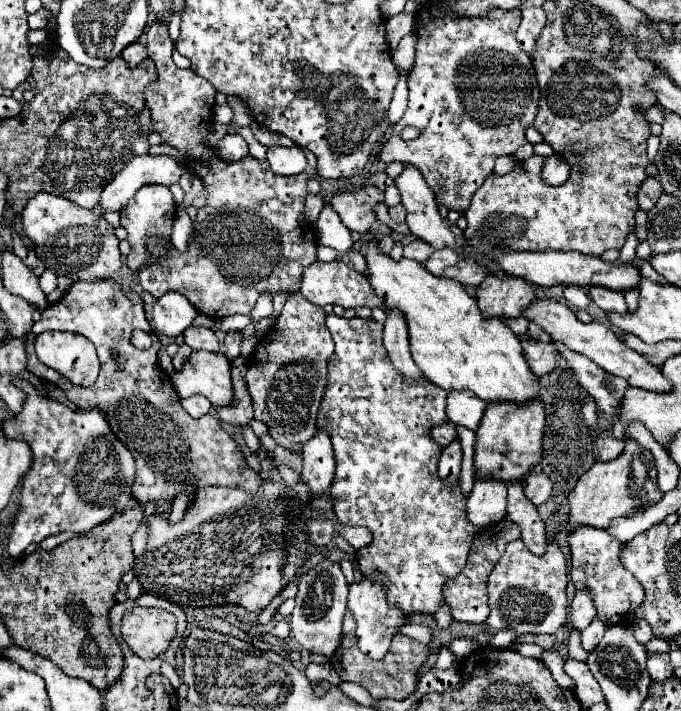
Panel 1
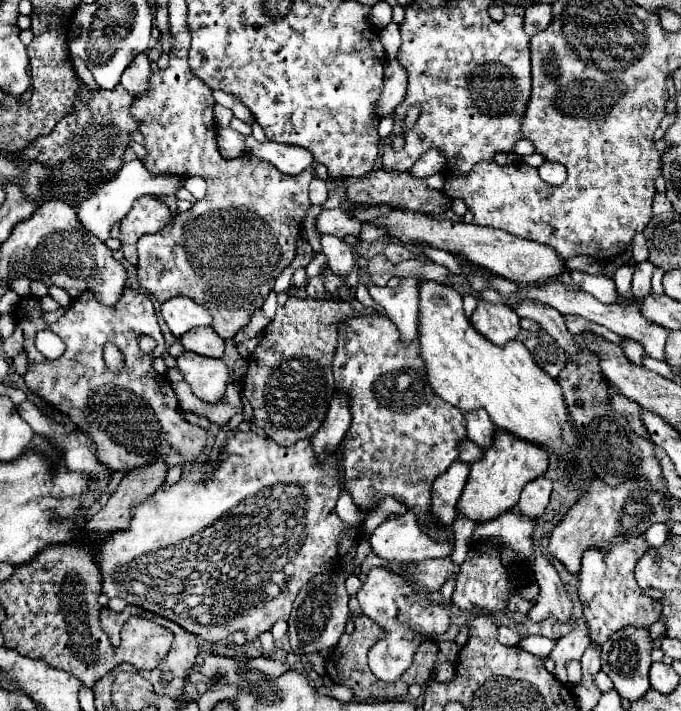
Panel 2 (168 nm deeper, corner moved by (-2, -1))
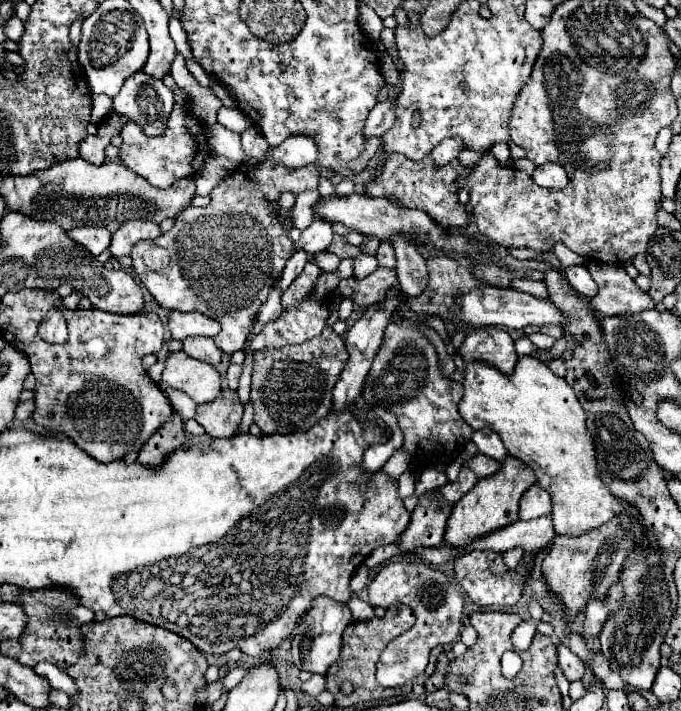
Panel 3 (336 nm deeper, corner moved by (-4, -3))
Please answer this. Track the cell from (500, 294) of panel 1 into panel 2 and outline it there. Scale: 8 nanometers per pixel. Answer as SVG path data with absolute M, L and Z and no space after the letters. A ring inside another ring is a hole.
M478 299L478 307L474 311L474 315L470 317L472 327L484 335L488 341L492 341L494 345L506 345L508 341L516 339L516 335L520 333L520 325L518 325L520 317L508 309L506 305L492 305L492 303L484 303L484 299Z

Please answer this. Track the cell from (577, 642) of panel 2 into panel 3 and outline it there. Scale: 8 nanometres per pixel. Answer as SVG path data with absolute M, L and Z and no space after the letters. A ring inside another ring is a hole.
M558 645L558 665L564 671L568 681L576 681L576 679L584 677L586 667L584 667L582 659L578 655L574 655L566 645Z

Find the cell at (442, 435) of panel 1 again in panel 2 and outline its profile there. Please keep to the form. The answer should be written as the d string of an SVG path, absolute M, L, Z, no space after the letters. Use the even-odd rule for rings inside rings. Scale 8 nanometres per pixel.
M468 439L462 441L458 449L460 449L460 461L466 463L466 465L472 465L478 459L482 459L482 449L478 445L474 445L472 441L468 441Z

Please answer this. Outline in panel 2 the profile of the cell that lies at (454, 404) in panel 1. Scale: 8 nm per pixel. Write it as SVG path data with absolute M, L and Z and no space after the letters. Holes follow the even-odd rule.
M470 411L466 413L466 421L468 421L468 439L472 439L478 447L488 449L494 441L494 433L496 427L494 423L488 419L486 411Z

